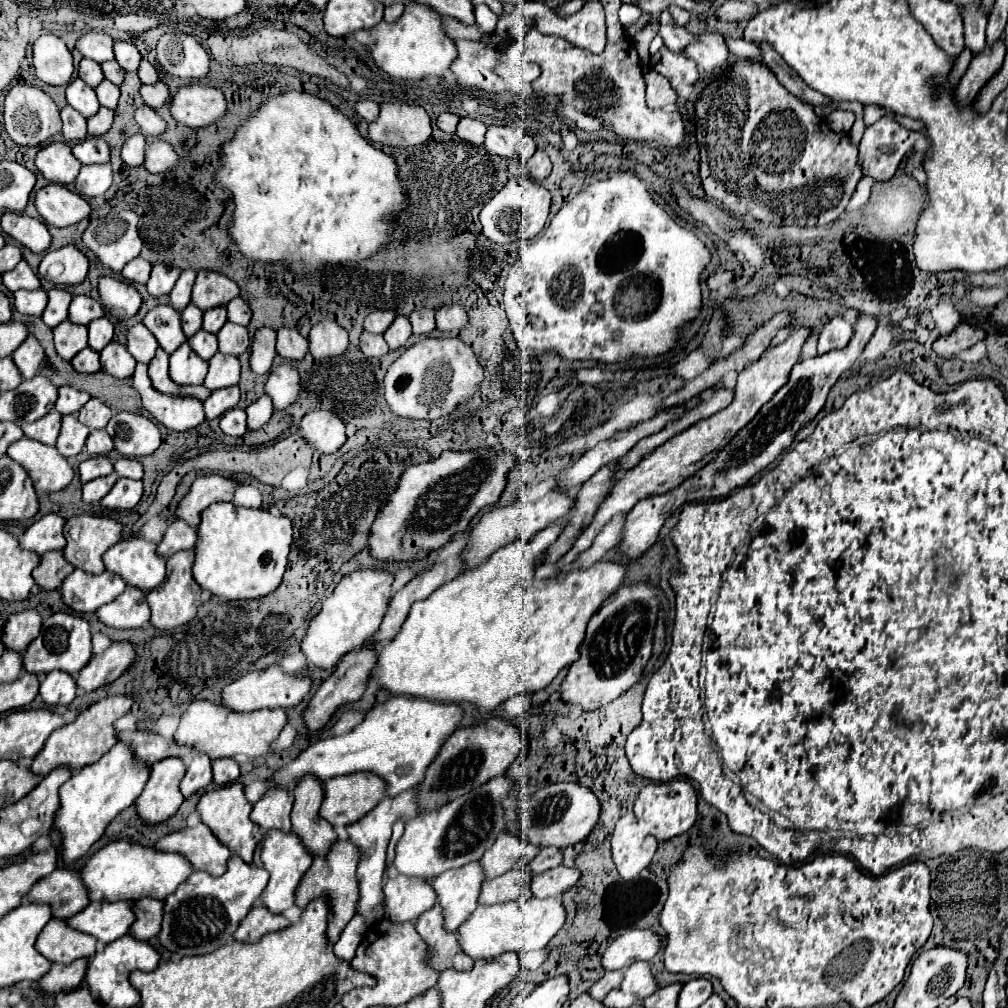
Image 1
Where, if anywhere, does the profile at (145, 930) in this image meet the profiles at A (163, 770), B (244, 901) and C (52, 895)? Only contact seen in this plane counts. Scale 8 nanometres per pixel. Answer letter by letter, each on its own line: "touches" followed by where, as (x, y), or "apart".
A: apart
B: touches (160, 918)
C: apart

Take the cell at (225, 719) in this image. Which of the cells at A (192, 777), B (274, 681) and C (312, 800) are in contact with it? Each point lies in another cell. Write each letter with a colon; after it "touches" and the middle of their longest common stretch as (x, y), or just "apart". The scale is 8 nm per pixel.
A: touches (205, 754)
B: touches (249, 711)
C: apart

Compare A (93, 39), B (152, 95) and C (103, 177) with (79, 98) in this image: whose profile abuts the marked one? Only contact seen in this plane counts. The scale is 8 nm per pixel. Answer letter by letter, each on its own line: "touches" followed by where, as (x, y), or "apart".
A: apart
B: apart
C: apart

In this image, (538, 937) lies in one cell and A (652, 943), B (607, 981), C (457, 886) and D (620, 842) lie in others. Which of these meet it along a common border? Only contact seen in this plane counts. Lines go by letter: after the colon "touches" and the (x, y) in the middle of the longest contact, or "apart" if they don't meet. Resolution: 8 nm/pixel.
A: apart
B: apart
C: touches (468, 917)
D: apart

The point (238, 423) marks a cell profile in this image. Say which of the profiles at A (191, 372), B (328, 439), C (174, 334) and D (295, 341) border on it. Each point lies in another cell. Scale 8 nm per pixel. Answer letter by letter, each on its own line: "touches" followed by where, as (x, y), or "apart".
A: apart
B: apart
C: apart
D: apart

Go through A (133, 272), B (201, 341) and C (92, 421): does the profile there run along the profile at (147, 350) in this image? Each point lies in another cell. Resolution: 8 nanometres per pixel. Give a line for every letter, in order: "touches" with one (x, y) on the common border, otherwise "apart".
A: apart
B: apart
C: apart

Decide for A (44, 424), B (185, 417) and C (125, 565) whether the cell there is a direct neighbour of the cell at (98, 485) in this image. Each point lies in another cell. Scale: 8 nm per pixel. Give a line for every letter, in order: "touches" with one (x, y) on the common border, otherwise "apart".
A: apart
B: apart
C: apart

